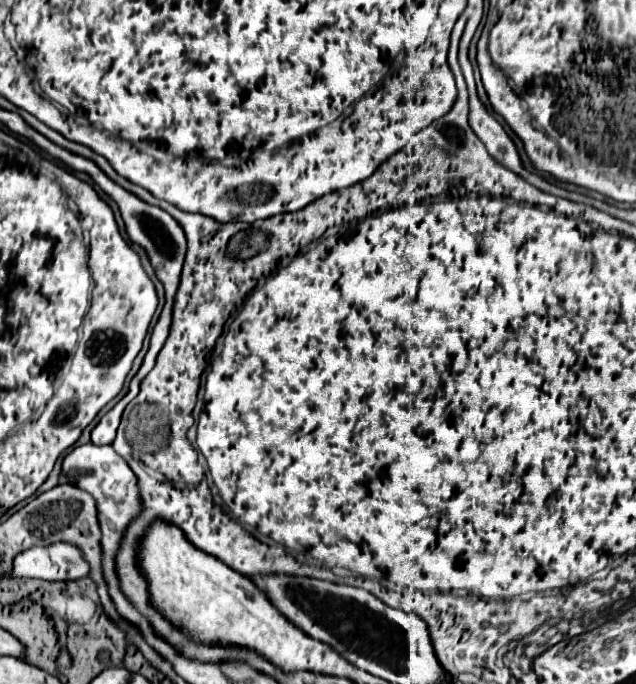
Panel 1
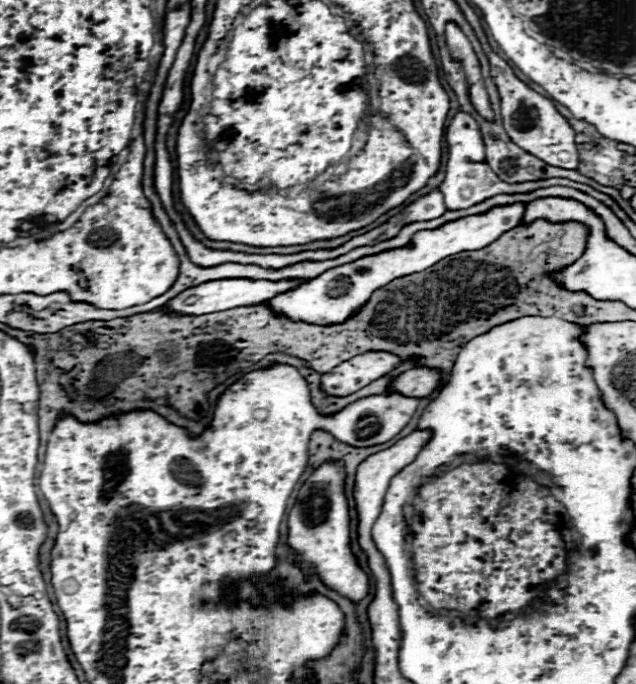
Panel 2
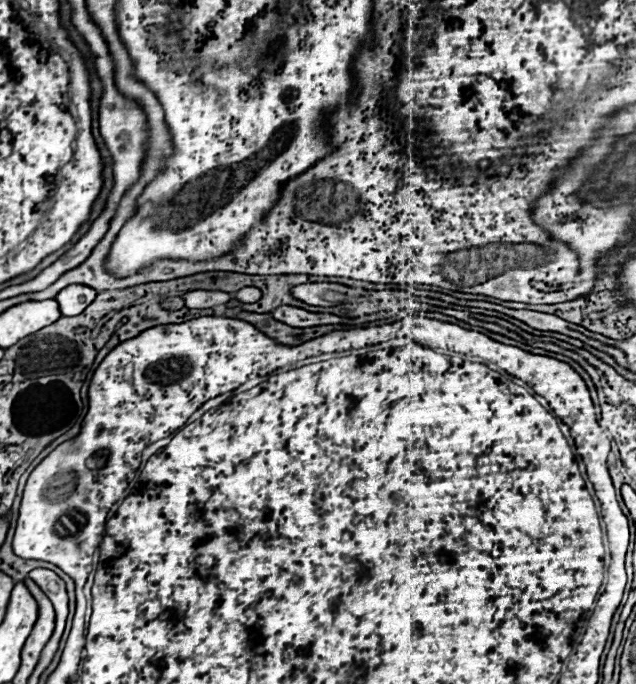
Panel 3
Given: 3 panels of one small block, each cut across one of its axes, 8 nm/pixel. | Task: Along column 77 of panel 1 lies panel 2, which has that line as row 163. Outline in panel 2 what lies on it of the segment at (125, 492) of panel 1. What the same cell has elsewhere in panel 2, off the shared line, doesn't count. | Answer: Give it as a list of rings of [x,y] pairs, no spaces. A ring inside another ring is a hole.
[[[458,112],[452,118],[452,122],[446,130],[446,140],[448,140],[448,162],[446,162],[446,178],[440,184],[440,192],[444,196],[444,204],[448,210],[464,210],[464,208],[484,202],[486,198],[492,198],[496,194],[526,194],[526,192],[534,192],[538,188],[546,188],[546,184],[544,184],[546,180],[524,182],[524,184],[506,184],[492,172],[492,168],[486,162],[472,162],[468,158],[468,154],[480,154],[480,152],[484,154],[484,142],[482,142],[478,122],[466,112]]]

